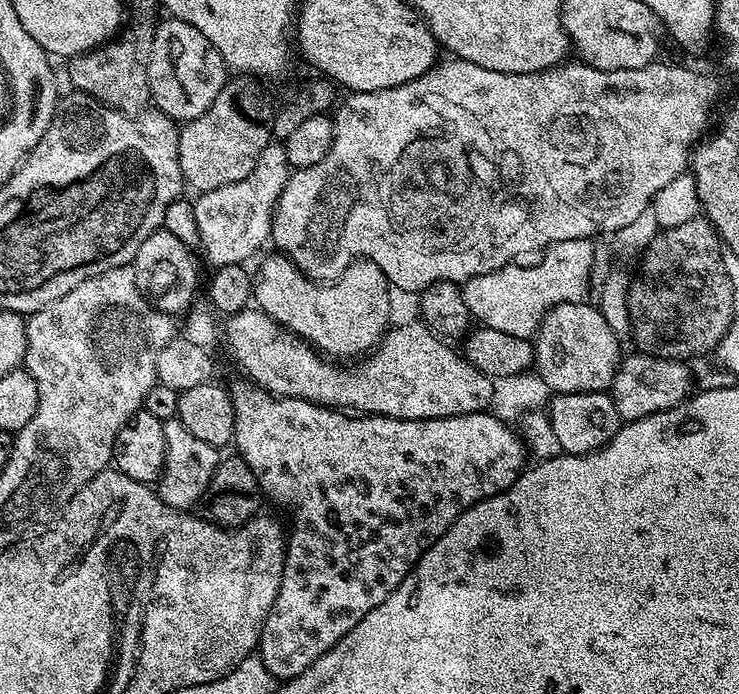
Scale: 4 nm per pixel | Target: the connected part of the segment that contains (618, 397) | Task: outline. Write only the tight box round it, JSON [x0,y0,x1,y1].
[610,354,692,421]

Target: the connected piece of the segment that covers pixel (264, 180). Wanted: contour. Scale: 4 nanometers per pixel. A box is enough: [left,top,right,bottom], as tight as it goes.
[194,142,290,268]

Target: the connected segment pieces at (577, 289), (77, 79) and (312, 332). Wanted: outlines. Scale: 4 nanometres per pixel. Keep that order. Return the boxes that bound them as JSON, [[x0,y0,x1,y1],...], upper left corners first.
[[463,239,592,340],[66,24,153,116],[252,254,392,362]]

